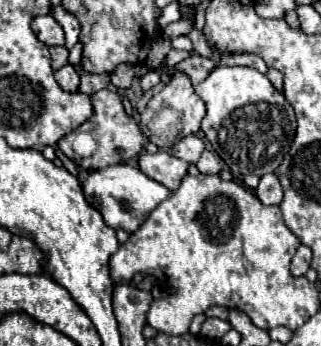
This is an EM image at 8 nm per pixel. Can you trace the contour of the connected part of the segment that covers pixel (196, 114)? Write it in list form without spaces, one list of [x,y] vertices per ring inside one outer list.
[[[175,73],[169,77],[161,93],[149,101],[149,113],[159,111],[159,107],[171,107],[181,113],[183,135],[197,133],[205,115],[205,103],[195,93],[189,77],[185,73]]]

